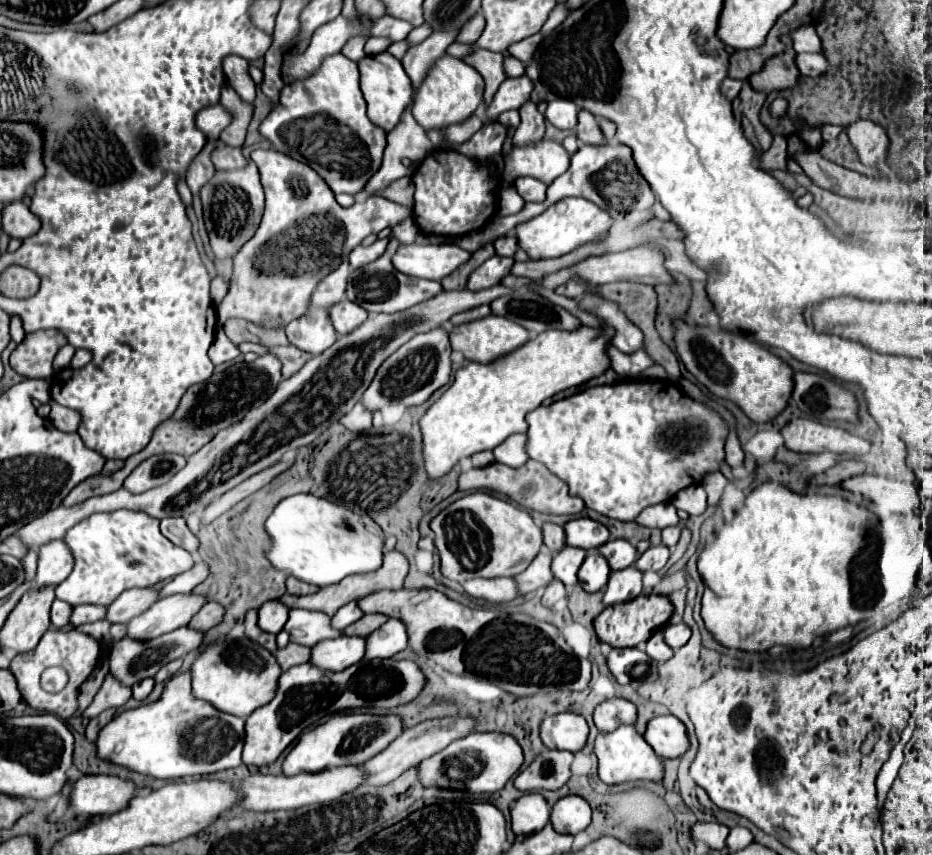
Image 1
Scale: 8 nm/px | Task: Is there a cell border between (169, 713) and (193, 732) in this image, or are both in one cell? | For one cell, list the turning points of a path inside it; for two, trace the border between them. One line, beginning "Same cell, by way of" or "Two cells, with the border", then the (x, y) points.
Same cell, by way of (181, 722)

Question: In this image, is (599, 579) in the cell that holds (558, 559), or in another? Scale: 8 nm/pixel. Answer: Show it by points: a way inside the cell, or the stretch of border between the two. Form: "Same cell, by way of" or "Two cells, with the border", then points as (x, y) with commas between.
Two cells, with the border (578, 583), (578, 573), (580, 567), (583, 565), (583, 562), (585, 561), (586, 551)

